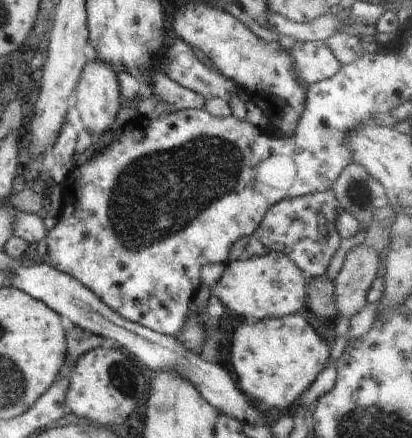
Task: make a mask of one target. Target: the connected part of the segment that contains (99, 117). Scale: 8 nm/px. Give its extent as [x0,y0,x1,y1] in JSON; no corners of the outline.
[72,60,120,136]

